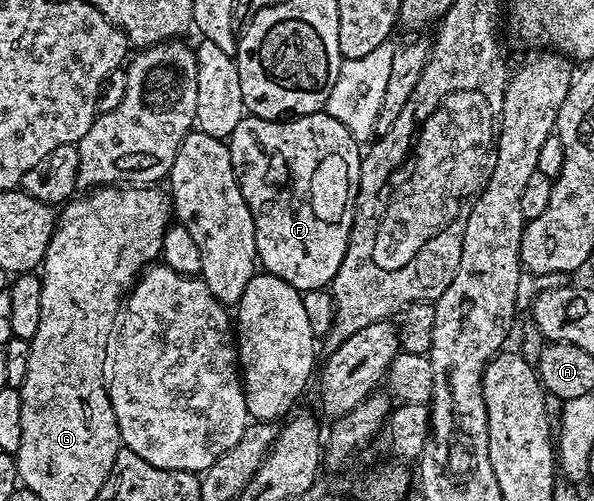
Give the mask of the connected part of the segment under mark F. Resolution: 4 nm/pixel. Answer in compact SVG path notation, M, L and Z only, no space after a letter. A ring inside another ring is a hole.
M319 111L277 121L246 115L236 124L228 144L244 203L248 203L248 211L252 211L261 268L299 291L326 289L336 271L340 271L354 222L354 200L358 197L364 156L359 142L354 140L344 123L336 123L336 119Z

